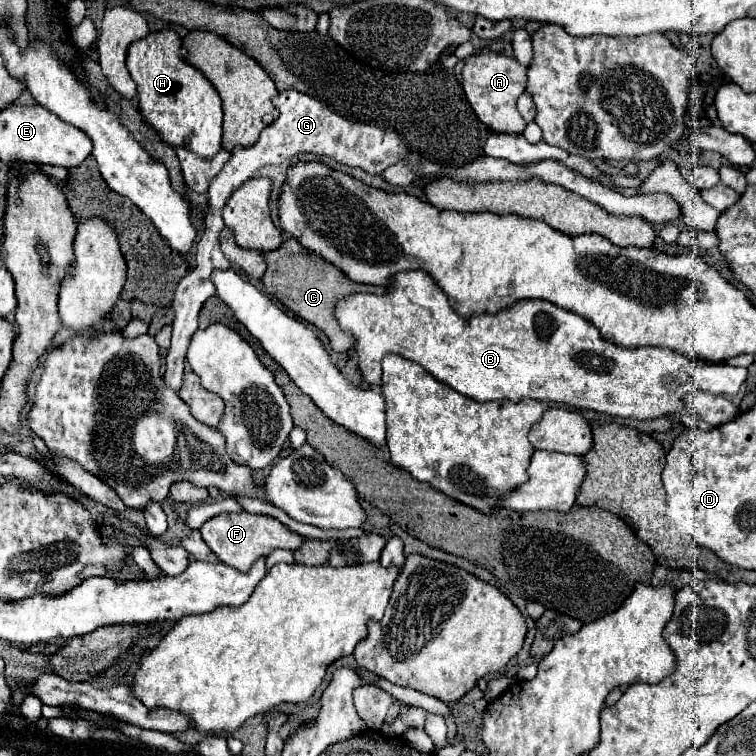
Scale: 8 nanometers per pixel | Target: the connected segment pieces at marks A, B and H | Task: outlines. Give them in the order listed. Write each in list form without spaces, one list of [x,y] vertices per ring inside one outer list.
[[[479,53],[467,57],[463,67],[463,91],[477,119],[485,123],[491,131],[517,133],[517,135],[523,133],[527,121],[517,111],[517,99],[525,91],[527,83],[525,71],[527,71],[525,65],[521,65],[517,59],[497,53]]]
[[[409,271],[391,281],[391,291],[385,295],[357,293],[335,307],[335,317],[345,331],[355,335],[355,351],[359,355],[359,369],[363,381],[371,387],[381,385],[381,359],[389,353],[407,357],[425,367],[435,379],[447,383],[455,391],[475,401],[495,401],[509,399],[521,401],[525,397],[537,401],[567,403],[577,409],[593,409],[617,417],[631,419],[657,419],[663,415],[683,415],[683,399],[693,391],[711,391],[721,395],[735,395],[747,379],[747,369],[729,367],[727,363],[709,363],[703,359],[683,357],[671,349],[657,347],[635,347],[627,349],[605,341],[599,329],[591,325],[581,315],[559,309],[547,301],[523,301],[515,307],[501,311],[497,315],[457,315],[443,291],[431,283],[429,275],[423,271]]]
[[[163,29],[133,41],[127,49],[127,69],[137,83],[139,111],[161,139],[173,147],[183,145],[201,157],[213,157],[221,147],[221,99],[211,81],[179,55],[181,39],[175,31]]]

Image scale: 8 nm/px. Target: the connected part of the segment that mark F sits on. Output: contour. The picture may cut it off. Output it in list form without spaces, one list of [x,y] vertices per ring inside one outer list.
[[[247,511],[239,513],[221,513],[205,521],[199,529],[203,541],[209,545],[209,549],[219,557],[219,561],[239,569],[249,571],[251,563],[259,559],[259,555],[269,555],[273,549],[295,549],[301,543],[301,535],[287,529],[281,521],[267,515],[253,515]]]

